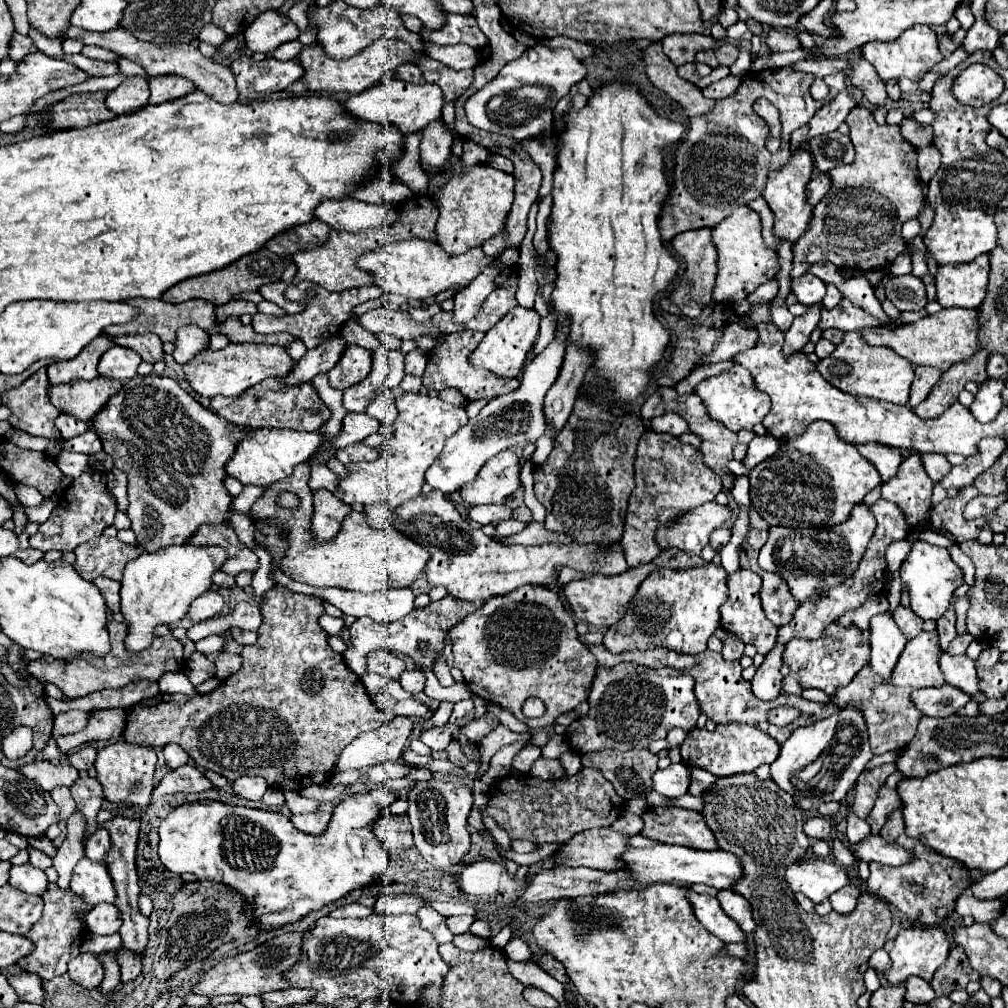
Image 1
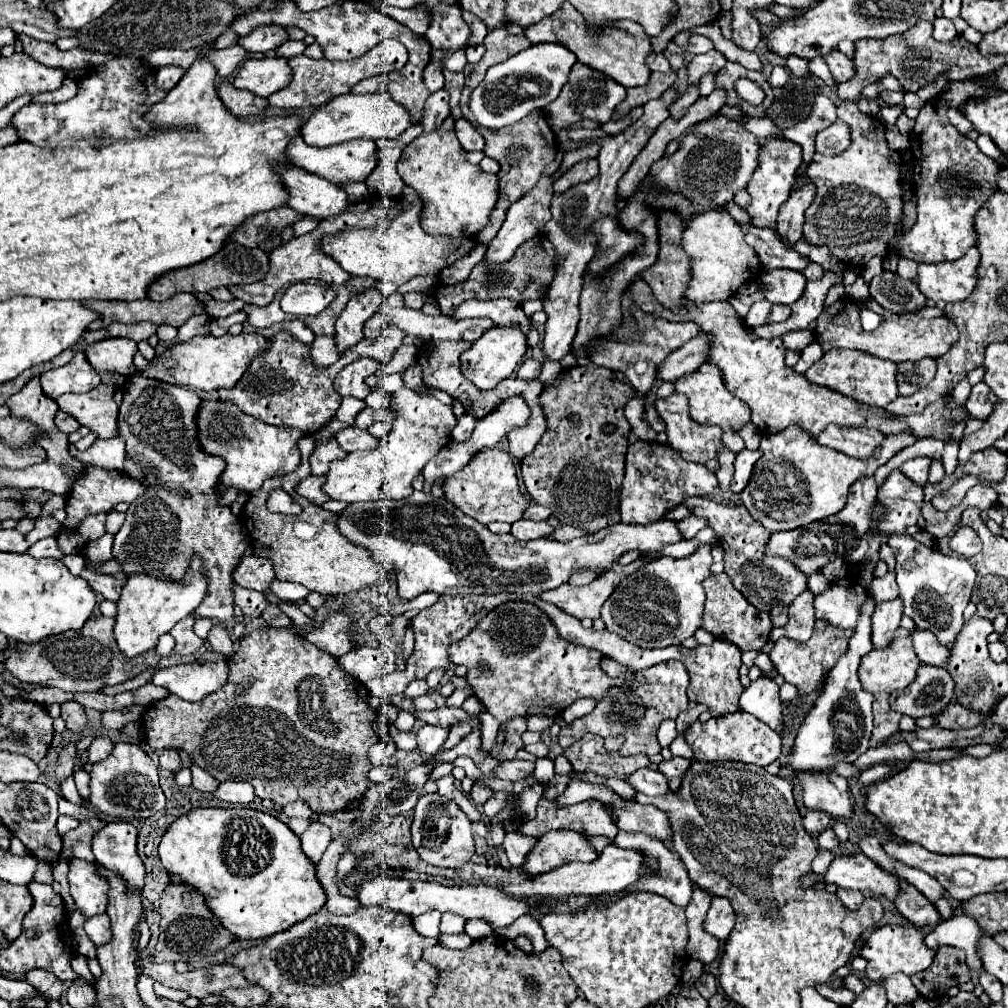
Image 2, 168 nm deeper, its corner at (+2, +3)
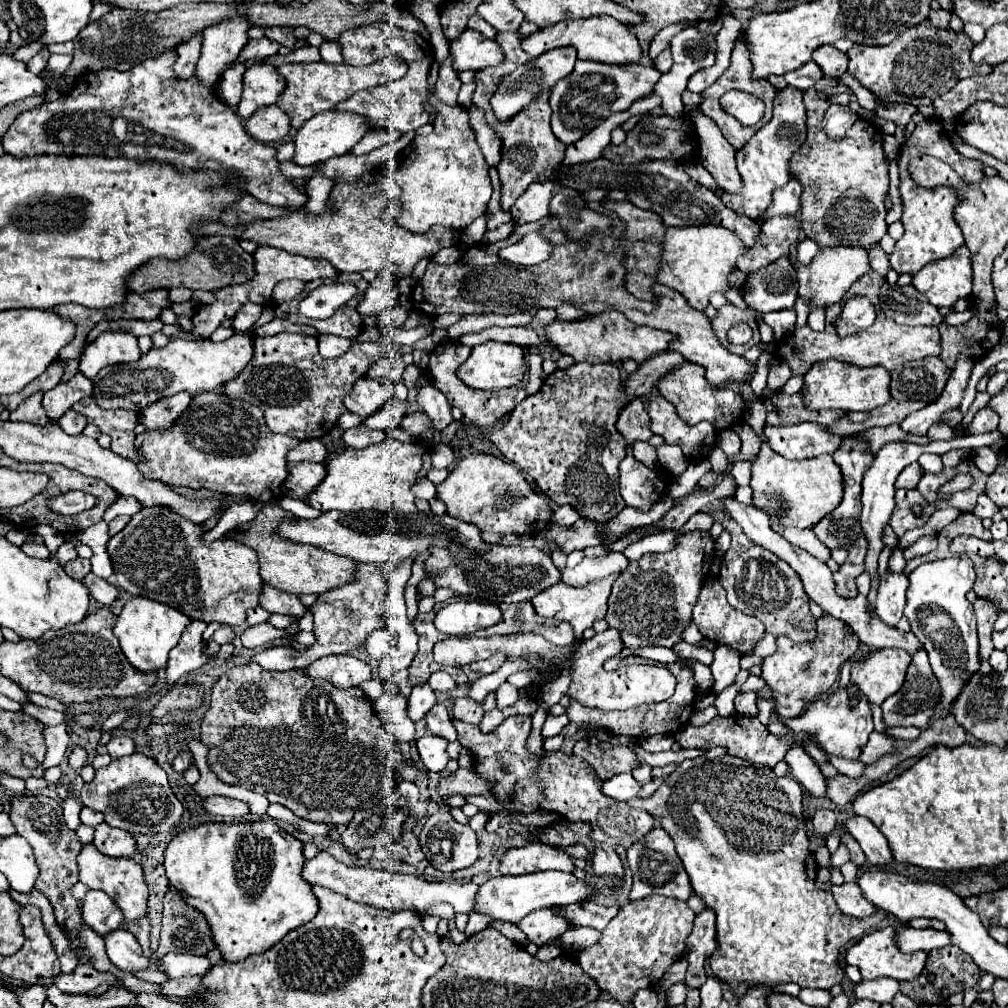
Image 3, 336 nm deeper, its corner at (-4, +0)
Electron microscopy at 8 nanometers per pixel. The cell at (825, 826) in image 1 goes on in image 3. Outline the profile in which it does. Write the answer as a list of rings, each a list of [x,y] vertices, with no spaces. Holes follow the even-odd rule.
[[[817,810],[815,816],[813,816],[813,828],[819,836],[827,836],[835,830],[837,826],[837,820],[835,820],[835,814],[831,810]]]

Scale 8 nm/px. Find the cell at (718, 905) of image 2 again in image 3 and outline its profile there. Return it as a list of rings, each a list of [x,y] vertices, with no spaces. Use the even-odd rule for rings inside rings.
[[[705,908],[695,916],[695,926],[689,938],[685,940],[685,954],[687,954],[687,974],[685,984],[691,988],[699,988],[705,984],[705,962],[709,956],[709,950],[713,950],[715,944],[715,914],[711,908]]]

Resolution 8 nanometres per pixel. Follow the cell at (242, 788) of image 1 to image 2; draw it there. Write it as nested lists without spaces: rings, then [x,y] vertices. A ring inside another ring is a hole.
[[[227,781],[227,783],[221,783],[213,795],[217,799],[229,801],[229,803],[245,803],[245,805],[255,799],[253,787],[247,781]]]

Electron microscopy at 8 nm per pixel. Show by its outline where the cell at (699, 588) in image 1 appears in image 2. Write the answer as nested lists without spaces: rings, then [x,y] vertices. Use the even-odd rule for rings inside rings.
[[[703,545],[685,559],[653,559],[643,569],[627,575],[627,579],[619,583],[617,591],[603,605],[601,619],[605,621],[607,631],[617,633],[629,643],[635,643],[645,649],[681,645],[699,629],[705,603],[703,581],[711,575],[711,565],[711,547]]]

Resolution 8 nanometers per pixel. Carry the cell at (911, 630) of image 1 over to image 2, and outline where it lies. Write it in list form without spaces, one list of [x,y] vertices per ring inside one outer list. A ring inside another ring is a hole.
[[[887,573],[885,577],[875,577],[869,585],[869,593],[875,597],[877,603],[893,601],[897,597],[897,583],[895,573]]]

